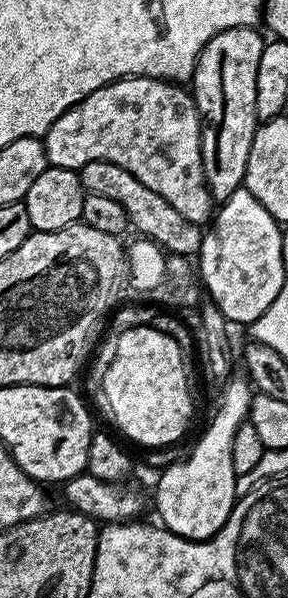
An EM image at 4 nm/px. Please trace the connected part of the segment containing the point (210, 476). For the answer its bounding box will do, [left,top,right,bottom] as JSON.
[156,378,253,539]

